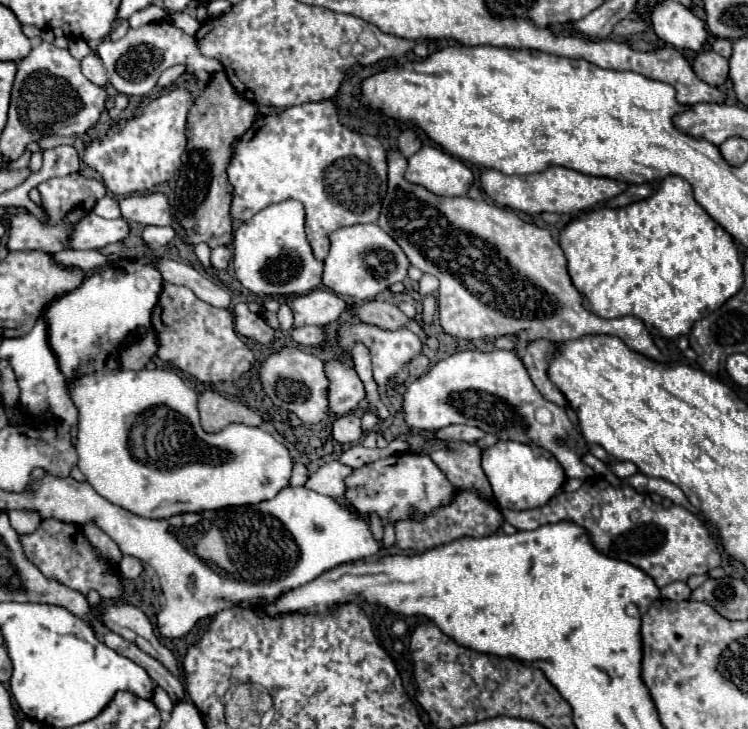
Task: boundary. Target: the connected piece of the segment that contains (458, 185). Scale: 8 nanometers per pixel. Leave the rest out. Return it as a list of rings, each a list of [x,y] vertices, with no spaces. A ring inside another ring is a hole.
[[[425,145],[409,161],[405,179],[441,197],[461,197],[473,183],[473,173],[457,157]]]

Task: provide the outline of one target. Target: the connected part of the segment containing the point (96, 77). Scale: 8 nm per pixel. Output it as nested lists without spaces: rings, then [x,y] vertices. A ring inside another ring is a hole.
[[[89,53],[83,61],[81,61],[81,67],[83,67],[83,75],[99,85],[99,87],[107,87],[109,85],[109,79],[107,79],[107,73],[105,73],[105,67],[101,65],[101,59],[95,55],[95,53]]]

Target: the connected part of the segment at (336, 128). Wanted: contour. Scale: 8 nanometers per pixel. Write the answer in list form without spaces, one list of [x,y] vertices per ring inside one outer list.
[[[325,99],[289,107],[281,113],[271,113],[269,123],[255,129],[255,135],[245,135],[233,141],[233,157],[227,167],[227,179],[233,187],[231,219],[247,221],[267,205],[295,199],[305,207],[305,233],[317,261],[329,253],[329,233],[355,223],[375,223],[387,193],[387,151],[379,139],[359,135],[341,125],[335,105]]]

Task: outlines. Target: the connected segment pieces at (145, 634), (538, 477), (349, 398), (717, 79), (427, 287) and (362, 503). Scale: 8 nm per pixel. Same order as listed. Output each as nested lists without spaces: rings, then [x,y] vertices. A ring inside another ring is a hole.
[[[115,603],[111,607],[105,607],[101,611],[101,617],[105,621],[105,627],[145,649],[145,653],[159,659],[173,675],[181,673],[173,653],[157,641],[155,633],[151,633],[151,623],[141,609],[127,603]]]
[[[497,441],[495,445],[487,447],[483,451],[483,471],[491,483],[499,507],[513,511],[545,505],[565,483],[565,471],[547,449],[519,441]]]
[[[341,357],[325,365],[325,375],[329,379],[329,411],[337,417],[355,411],[365,399],[365,389],[355,369]]]
[[[699,51],[693,59],[693,71],[695,75],[709,83],[709,85],[721,85],[727,81],[727,73],[729,73],[729,63],[725,57],[721,57],[715,51]]]
[[[423,275],[421,277],[421,281],[419,281],[419,293],[421,295],[431,295],[431,293],[435,293],[439,289],[439,281],[433,277],[433,275]]]
[[[403,453],[391,455],[387,459],[377,459],[355,469],[345,479],[345,499],[349,507],[361,515],[379,515],[383,525],[395,523],[397,519],[423,519],[437,507],[451,505],[457,491],[445,477],[445,473],[433,463],[427,461],[427,455]]]

